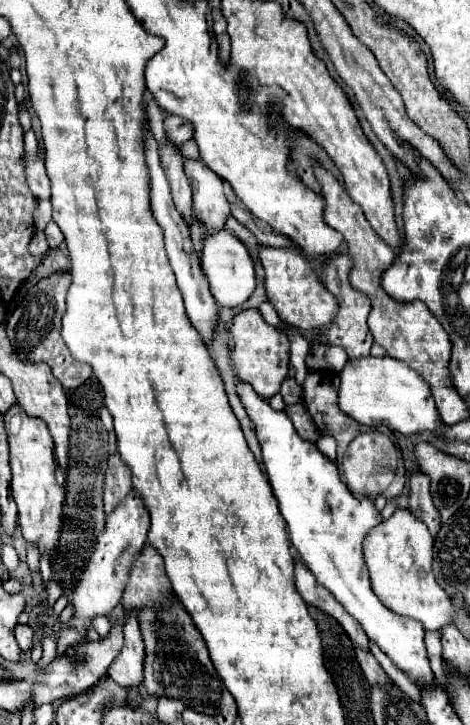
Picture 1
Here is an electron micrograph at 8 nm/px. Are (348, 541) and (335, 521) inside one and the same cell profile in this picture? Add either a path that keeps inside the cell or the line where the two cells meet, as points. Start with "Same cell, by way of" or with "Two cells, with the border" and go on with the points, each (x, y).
Same cell, by way of (349, 526)

